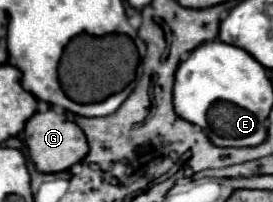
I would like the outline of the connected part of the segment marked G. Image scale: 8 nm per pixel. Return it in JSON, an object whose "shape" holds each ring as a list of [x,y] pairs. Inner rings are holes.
{"shape":[[[49,109],[45,113],[35,113],[29,119],[29,123],[25,125],[23,133],[25,133],[25,143],[29,147],[31,161],[35,163],[35,167],[41,173],[67,171],[71,165],[79,163],[87,155],[87,151],[89,151],[85,133],[79,129],[79,125],[69,121],[63,113],[57,113],[53,109]]]}

